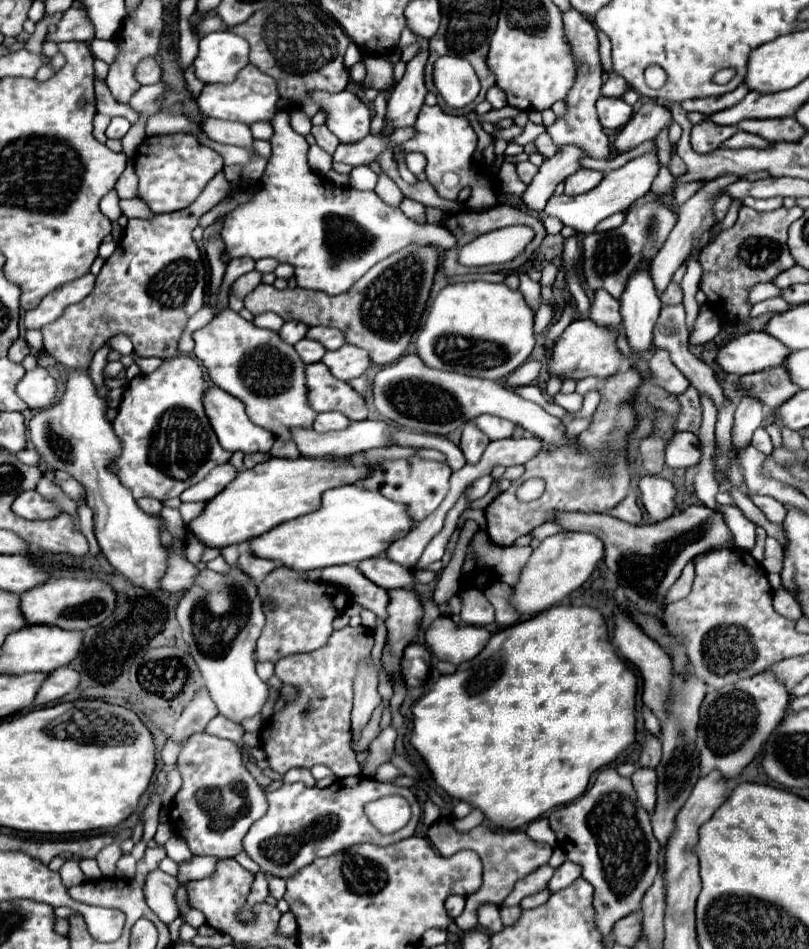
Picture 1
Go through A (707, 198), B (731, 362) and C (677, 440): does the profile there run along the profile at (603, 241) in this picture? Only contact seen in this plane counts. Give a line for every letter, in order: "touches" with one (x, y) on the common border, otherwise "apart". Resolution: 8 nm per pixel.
A: touches (668, 234)
B: apart
C: apart

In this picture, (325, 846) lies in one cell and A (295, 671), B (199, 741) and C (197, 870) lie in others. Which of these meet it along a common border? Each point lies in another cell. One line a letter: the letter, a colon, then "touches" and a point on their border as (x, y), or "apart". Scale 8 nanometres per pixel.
A: touches (350, 776)
B: touches (256, 821)
C: apart

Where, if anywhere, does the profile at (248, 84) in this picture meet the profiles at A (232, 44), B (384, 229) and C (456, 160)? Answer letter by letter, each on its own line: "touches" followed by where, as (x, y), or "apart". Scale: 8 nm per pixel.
A: touches (232, 81)
B: touches (266, 120)
C: apart

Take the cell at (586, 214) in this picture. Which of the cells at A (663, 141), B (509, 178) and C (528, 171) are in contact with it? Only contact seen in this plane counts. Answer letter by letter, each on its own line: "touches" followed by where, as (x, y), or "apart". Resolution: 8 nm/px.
A: touches (657, 156)
B: apart
C: apart

